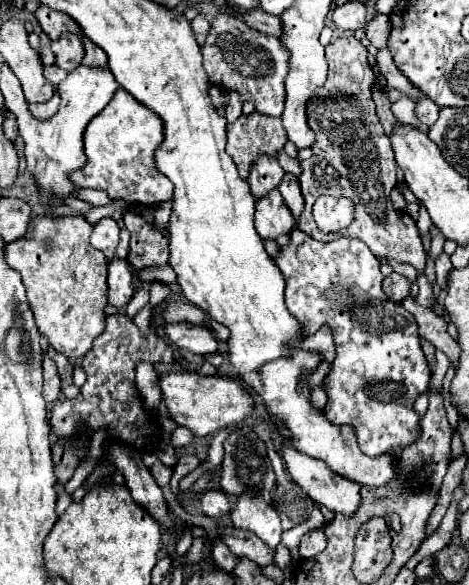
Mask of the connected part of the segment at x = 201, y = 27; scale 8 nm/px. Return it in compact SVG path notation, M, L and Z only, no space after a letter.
M197 16L193 22L191 22L191 26L193 26L193 32L195 32L195 36L197 36L197 42L203 46L205 44L205 38L207 38L207 34L209 34L209 22L203 18L203 16Z

